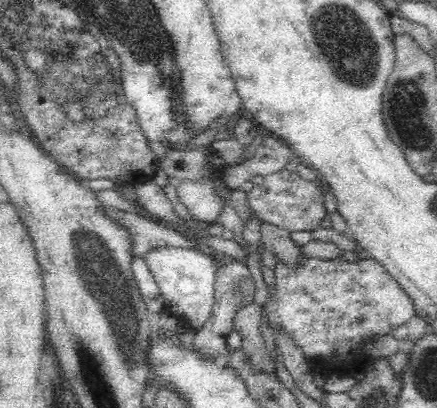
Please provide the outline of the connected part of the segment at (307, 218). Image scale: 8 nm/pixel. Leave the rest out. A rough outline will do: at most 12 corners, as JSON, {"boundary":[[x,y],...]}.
{"boundary":[[284,168],[247,192],[260,219],[290,232],[327,216],[314,181]]}

